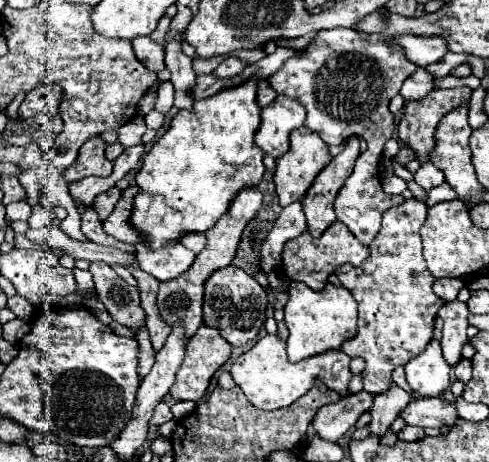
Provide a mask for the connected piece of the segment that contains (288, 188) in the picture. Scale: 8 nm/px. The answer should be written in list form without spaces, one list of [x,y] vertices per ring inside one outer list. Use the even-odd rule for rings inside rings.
[[[306,126],[292,132],[290,150],[276,160],[276,170],[274,170],[274,184],[276,184],[276,192],[280,198],[280,206],[288,206],[292,202],[302,200],[306,190],[312,186],[314,178],[318,176],[318,172],[324,170],[330,164],[330,160],[332,160],[332,156],[328,154],[328,144],[324,140],[320,140],[320,136],[316,132],[312,132]]]

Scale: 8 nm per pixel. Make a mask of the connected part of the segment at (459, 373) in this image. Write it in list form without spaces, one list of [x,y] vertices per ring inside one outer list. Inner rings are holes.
[[[462,358],[456,366],[454,366],[454,376],[460,380],[460,382],[468,382],[470,380],[470,376],[472,376],[472,364],[470,364],[470,360],[466,360],[466,358]]]

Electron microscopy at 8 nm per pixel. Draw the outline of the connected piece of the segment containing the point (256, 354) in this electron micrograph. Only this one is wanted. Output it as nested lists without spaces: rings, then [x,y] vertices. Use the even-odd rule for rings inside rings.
[[[266,334],[260,338],[250,350],[240,354],[234,364],[230,366],[230,376],[234,378],[236,386],[246,394],[252,406],[260,410],[278,410],[292,404],[296,398],[304,396],[312,384],[320,378],[328,388],[336,390],[340,396],[348,394],[350,374],[350,358],[342,350],[324,352],[300,362],[290,362],[286,358],[286,344],[274,334]]]

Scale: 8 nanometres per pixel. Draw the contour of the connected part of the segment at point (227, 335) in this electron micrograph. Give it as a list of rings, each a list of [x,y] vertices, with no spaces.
[[[226,266],[216,270],[208,282],[204,292],[204,326],[216,328],[224,340],[232,346],[246,346],[252,342],[266,320],[268,296],[266,290],[244,270],[236,266]]]

